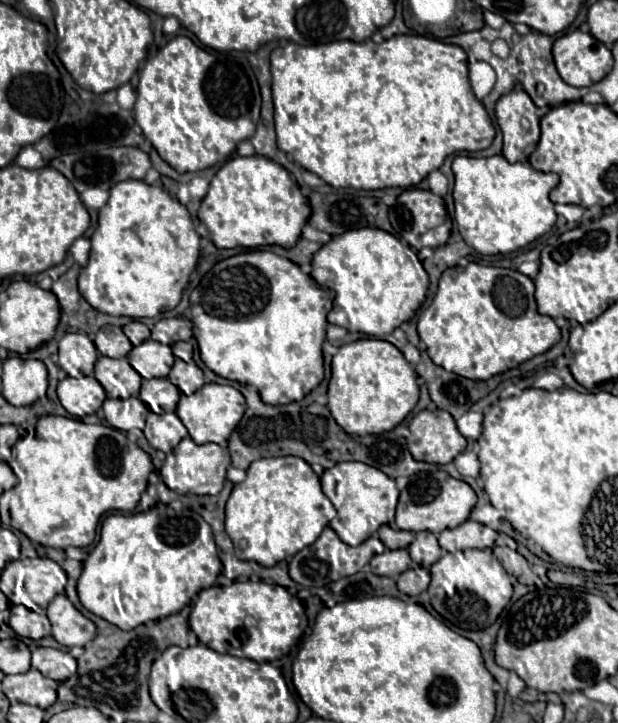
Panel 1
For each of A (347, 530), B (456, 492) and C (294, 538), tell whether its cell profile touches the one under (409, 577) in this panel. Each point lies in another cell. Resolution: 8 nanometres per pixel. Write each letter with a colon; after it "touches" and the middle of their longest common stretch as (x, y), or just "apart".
A: apart
B: apart
C: apart

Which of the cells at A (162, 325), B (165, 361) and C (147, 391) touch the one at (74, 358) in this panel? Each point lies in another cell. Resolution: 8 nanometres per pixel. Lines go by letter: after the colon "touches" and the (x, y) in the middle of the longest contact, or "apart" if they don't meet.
A: apart
B: apart
C: apart

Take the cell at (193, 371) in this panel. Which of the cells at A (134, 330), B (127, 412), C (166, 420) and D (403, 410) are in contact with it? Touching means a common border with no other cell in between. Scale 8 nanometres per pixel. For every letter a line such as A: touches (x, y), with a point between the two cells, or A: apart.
A: apart
B: apart
C: apart
D: apart

